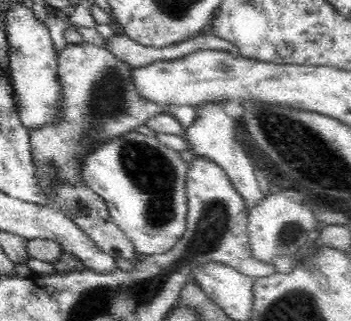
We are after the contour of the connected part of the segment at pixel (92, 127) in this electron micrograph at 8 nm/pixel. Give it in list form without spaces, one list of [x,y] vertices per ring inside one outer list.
[[[91,43],[67,45],[57,57],[57,72],[62,86],[62,95],[58,104],[60,117],[54,123],[44,124],[36,129],[29,129],[32,163],[35,165],[35,177],[38,185],[53,200],[55,196],[55,183],[84,184],[79,164],[85,160],[89,152],[101,142],[109,142],[133,132],[137,126],[145,124],[149,118],[167,112],[167,106],[144,99],[139,95],[133,79],[130,78],[132,67],[113,55],[109,49],[97,47]]]

